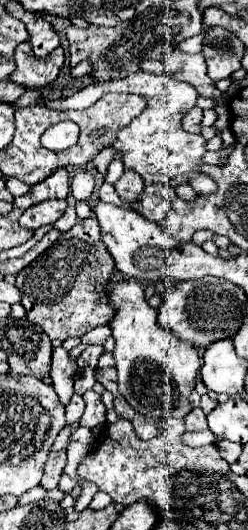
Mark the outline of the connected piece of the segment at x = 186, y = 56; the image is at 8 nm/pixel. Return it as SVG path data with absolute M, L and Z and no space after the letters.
M172 51L172 53L164 55L162 63L166 67L166 73L170 77L174 77L176 81L190 83L198 91L198 95L210 97L210 99L214 99L220 105L222 103L228 105L228 101L220 99L222 93L216 89L214 81L208 77L208 73L206 73L206 61L204 61L202 53L190 55L190 53L184 53L184 51Z

